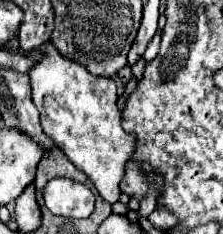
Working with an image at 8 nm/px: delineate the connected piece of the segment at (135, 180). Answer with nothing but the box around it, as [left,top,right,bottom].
[119,164,147,200]

